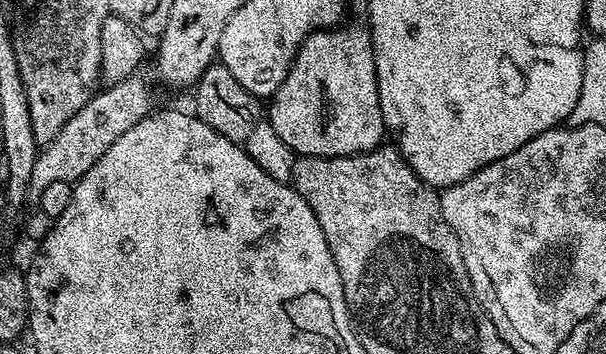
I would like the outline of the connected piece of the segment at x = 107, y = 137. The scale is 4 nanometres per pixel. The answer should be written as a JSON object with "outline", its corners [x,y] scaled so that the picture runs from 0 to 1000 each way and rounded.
{"outline":[[[213,215],[183,234],[180,254],[160,263],[150,285],[119,331],[89,398],[61,432],[54,475],[51,545],[63,554],[91,514],[127,517],[167,441],[215,362],[252,319],[251,254],[233,215]]]}

